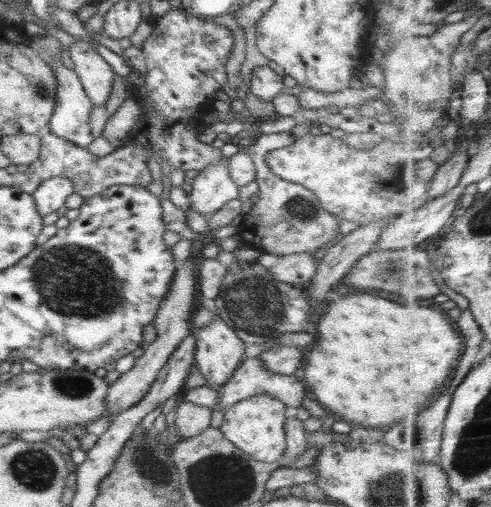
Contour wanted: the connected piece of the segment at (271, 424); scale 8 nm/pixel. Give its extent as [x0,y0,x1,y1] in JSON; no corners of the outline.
[219,394,286,463]

